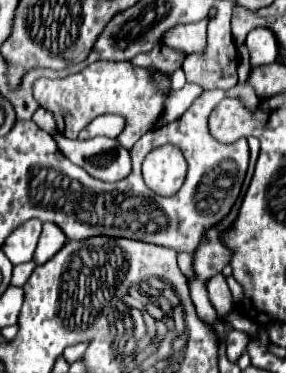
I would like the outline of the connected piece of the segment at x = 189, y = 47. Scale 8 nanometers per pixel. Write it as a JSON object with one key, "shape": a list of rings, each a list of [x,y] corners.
{"shape":[[[202,20],[170,28],[162,36],[162,42],[170,48],[178,48],[178,52],[186,52],[186,56],[203,53],[206,50],[207,23],[206,20]]]}

